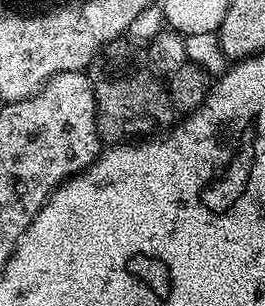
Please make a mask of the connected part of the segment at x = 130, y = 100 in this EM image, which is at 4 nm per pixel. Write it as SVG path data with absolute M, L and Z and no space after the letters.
M143 69L137 75L123 73L109 82L100 83L96 92L96 128L105 144L115 145L164 133L177 122L176 106L170 101L163 78Z

